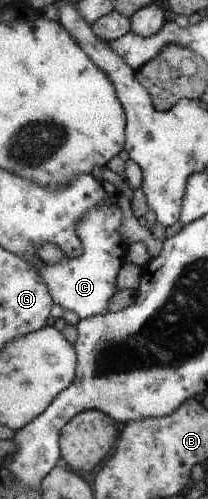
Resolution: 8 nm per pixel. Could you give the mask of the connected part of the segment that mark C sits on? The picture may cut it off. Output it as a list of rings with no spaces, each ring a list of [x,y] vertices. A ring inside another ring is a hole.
[[[112,198],[112,204],[100,206],[96,210],[90,210],[80,222],[78,222],[78,236],[84,254],[70,259],[64,256],[62,260],[56,260],[56,264],[46,264],[38,254],[36,256],[24,256],[16,254],[34,268],[34,272],[44,280],[48,292],[54,304],[59,304],[64,310],[75,312],[76,316],[86,319],[98,314],[106,314],[108,304],[112,296],[118,291],[116,288],[116,276],[120,267],[125,263],[129,242],[122,237],[120,228],[123,223],[123,213],[118,206],[117,200]]]

